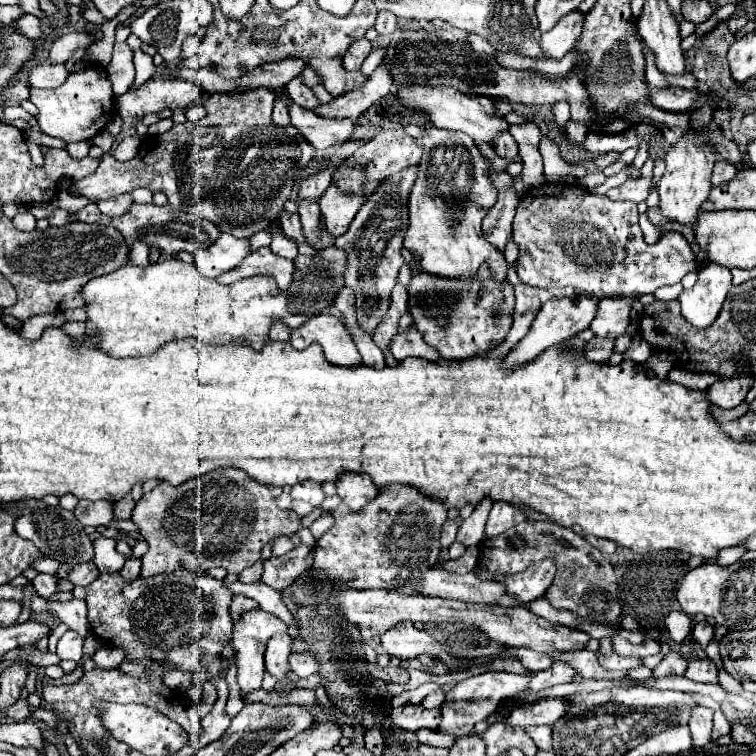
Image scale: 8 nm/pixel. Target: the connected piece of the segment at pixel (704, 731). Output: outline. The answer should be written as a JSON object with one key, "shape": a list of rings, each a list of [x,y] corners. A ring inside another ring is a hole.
{"shape":[[[695,707],[689,719],[689,729],[695,747],[705,747],[711,741],[711,727],[713,727],[713,711],[705,707]]]}

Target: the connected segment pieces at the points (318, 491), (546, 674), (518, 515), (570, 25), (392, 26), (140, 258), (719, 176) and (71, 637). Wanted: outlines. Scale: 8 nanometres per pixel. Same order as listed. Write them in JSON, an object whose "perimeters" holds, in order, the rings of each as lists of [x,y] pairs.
{"perimeters":[[[[311,479],[293,485],[289,493],[291,493],[293,499],[307,501],[307,503],[311,503],[313,507],[319,507],[319,505],[323,503],[323,497],[325,497],[325,493],[323,493],[323,489],[321,489],[321,483],[311,481]]],[[[555,661],[547,671],[541,671],[541,673],[531,673],[531,683],[529,683],[529,689],[531,691],[541,691],[541,689],[547,689],[547,687],[553,687],[557,683],[569,683],[571,677],[575,675],[575,671],[561,663],[561,661]]],[[[497,501],[489,513],[487,525],[485,525],[485,539],[493,539],[499,533],[511,529],[513,525],[525,521],[527,517],[523,515],[523,511],[515,509],[513,505],[507,505],[505,501]]],[[[575,9],[567,13],[565,17],[557,21],[557,25],[551,31],[543,33],[541,49],[553,59],[561,59],[565,53],[569,53],[577,45],[583,33],[583,21],[585,21],[583,11]]],[[[381,11],[377,15],[377,23],[375,23],[375,29],[379,35],[391,35],[395,29],[397,29],[397,17],[393,13],[387,13],[387,11]]],[[[135,241],[133,247],[131,247],[131,263],[139,265],[139,267],[145,267],[145,265],[149,265],[149,259],[147,257],[149,257],[147,245],[141,243],[141,241]]],[[[717,161],[715,167],[713,167],[713,175],[711,175],[711,183],[713,185],[721,185],[721,183],[727,183],[735,177],[737,173],[737,167],[727,163],[727,161]]],[[[67,631],[57,643],[57,655],[61,659],[81,661],[83,655],[83,637],[77,631]]]]}

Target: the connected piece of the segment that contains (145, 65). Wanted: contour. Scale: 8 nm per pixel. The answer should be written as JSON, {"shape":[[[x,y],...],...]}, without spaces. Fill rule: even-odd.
{"shape":[[[135,51],[133,63],[135,63],[137,75],[135,75],[135,81],[133,81],[130,90],[137,89],[143,85],[143,83],[145,83],[147,79],[151,79],[151,77],[155,75],[155,71],[157,71],[157,67],[155,67],[151,55],[147,55],[147,53],[143,53],[143,51]]]}

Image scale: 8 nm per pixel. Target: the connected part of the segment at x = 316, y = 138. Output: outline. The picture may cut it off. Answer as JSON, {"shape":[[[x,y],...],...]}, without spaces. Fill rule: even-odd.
{"shape":[[[287,99],[287,111],[291,117],[291,125],[315,149],[327,149],[331,145],[343,145],[353,135],[353,121],[351,119],[319,117],[317,113],[295,105],[291,99]]]}

